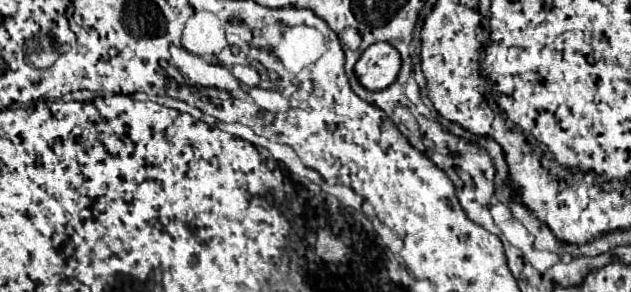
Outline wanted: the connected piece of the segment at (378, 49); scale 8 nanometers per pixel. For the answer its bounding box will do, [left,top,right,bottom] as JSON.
[355,42,401,90]

